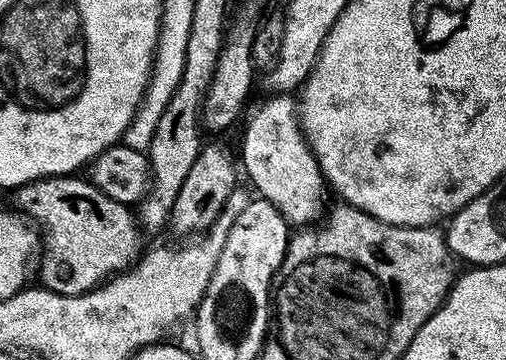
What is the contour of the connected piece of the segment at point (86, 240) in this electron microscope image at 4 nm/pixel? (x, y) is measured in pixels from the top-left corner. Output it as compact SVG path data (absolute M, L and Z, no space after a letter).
M76 174L52 175L46 179L36 179L16 188L16 210L28 217L39 228L43 246L39 251L41 268L36 268L35 275L40 286L46 291L54 291L60 295L86 295L102 286L110 277L132 268L142 254L141 239L143 232L137 225L134 212L126 204L113 201L106 193L100 191L88 178L83 179Z

